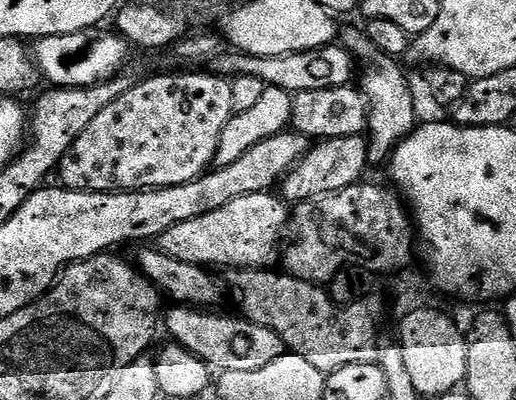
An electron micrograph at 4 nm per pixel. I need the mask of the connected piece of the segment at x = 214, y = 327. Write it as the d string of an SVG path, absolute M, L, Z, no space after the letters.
M173 308L164 315L163 326L169 329L169 334L176 345L187 348L199 360L203 360L209 366L210 371L220 372L251 372L258 368L264 368L271 364L271 360L279 359L279 356L286 354L285 342L270 326L261 326L244 316L237 318L220 318L217 312L206 312L201 308Z

